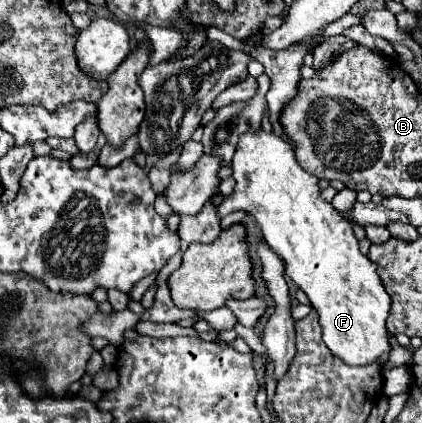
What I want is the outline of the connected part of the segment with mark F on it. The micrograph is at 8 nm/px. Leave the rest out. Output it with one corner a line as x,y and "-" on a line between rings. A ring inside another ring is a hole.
248,128
248,132
240,134
238,138
236,154
232,160
232,178
236,180
234,192
222,200
218,216
224,218
230,212
244,210
258,220
268,246
272,246
272,250
284,260
288,278
306,292
314,310
318,312
322,338
334,356
342,358
350,366
362,366
370,362
386,366
390,354
386,318
392,298
384,290
380,276
376,274
376,264
368,256
360,254
352,226
338,214
338,210
330,202
320,198
322,190
318,186
318,178
308,174
298,164
294,156
294,146
284,138
278,138
278,134
274,132

